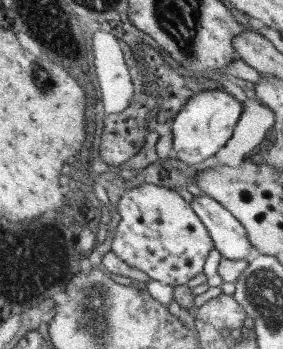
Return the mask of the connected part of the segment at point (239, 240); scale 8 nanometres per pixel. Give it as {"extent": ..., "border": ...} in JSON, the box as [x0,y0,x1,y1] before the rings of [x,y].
{"extent":[188,195,255,262],"border":[[[194,195],[188,204],[205,226],[213,248],[222,257],[228,260],[246,259],[250,262],[255,255],[254,248],[248,242],[242,223],[229,210],[208,195]]]}

